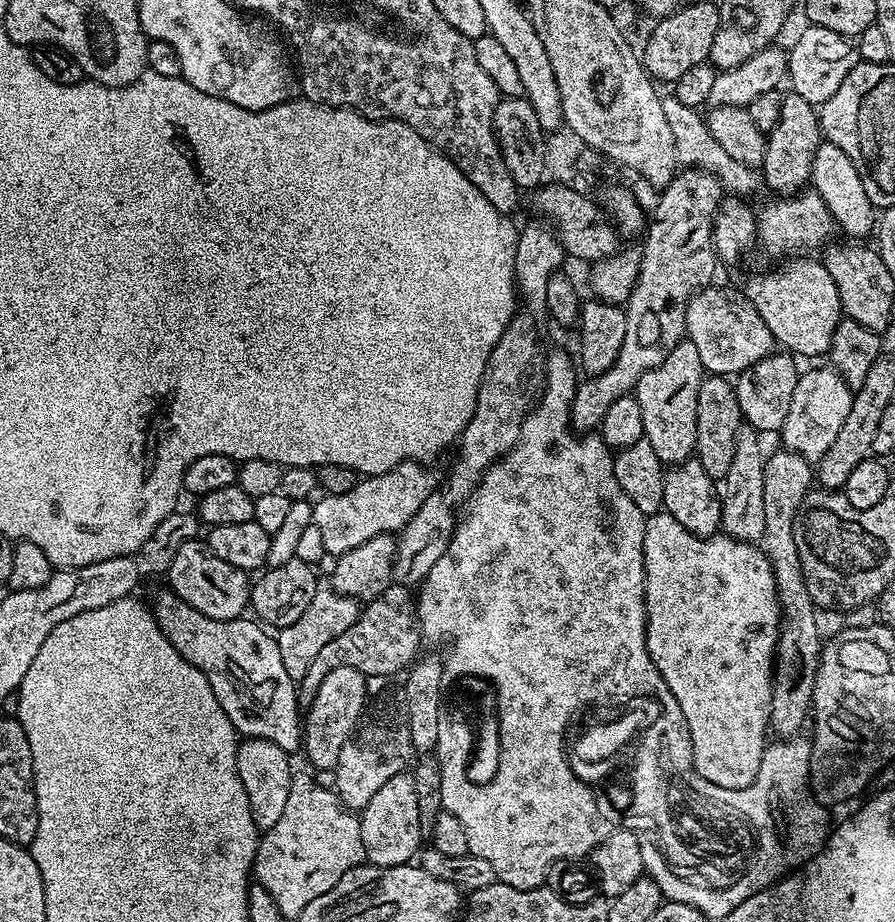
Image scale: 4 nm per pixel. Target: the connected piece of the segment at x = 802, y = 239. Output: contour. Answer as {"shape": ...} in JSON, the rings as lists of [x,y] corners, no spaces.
{"shape":[[[801,190],[787,198],[772,198],[764,209],[756,212],[756,239],[758,248],[768,256],[780,256],[783,252],[788,254],[808,254],[811,248],[823,249],[833,239],[834,221],[826,202],[814,190]]]}

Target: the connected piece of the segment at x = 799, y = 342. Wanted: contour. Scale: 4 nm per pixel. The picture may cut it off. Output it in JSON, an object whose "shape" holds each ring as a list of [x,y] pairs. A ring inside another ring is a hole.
{"shape":[[[812,258],[789,259],[792,261],[781,272],[752,276],[742,288],[754,310],[762,314],[762,322],[770,326],[773,341],[797,357],[820,356],[823,352],[825,355],[831,349],[834,330],[842,319],[838,286],[834,286],[830,270],[819,259],[808,259]]]}

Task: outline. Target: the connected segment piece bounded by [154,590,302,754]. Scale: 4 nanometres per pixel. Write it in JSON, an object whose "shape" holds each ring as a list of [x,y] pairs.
{"shape":[[[164,590],[164,593],[157,598],[154,613],[162,634],[173,644],[178,654],[206,676],[215,698],[218,698],[218,704],[222,706],[232,727],[241,737],[265,739],[280,746],[289,754],[301,751],[302,708],[297,701],[298,684],[290,678],[290,674],[286,674],[286,666],[282,666],[282,654],[278,654],[276,637],[271,631],[265,630],[252,618],[239,620],[206,618],[171,590]]]}

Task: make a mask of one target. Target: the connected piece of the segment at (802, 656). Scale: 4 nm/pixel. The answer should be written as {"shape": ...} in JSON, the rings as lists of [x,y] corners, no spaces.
{"shape":[[[779,450],[773,456],[769,455],[764,461],[764,477],[762,478],[762,507],[766,513],[766,526],[762,551],[768,557],[772,573],[776,579],[776,597],[780,603],[782,619],[780,622],[780,639],[776,642],[776,654],[772,665],[772,689],[770,690],[770,710],[768,711],[768,727],[771,735],[776,738],[787,738],[801,733],[805,728],[804,719],[809,719],[810,709],[813,707],[812,691],[816,681],[816,671],[820,665],[820,650],[822,635],[816,625],[818,609],[812,603],[810,590],[806,590],[806,582],[802,574],[802,564],[798,558],[798,546],[794,542],[794,522],[802,502],[814,488],[814,468],[797,452]]]}

